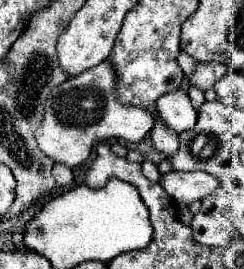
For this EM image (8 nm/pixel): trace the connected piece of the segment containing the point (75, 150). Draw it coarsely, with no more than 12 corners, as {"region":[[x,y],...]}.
{"region":[[109,60],[51,92],[35,138],[73,170],[153,116],[115,100]]}

